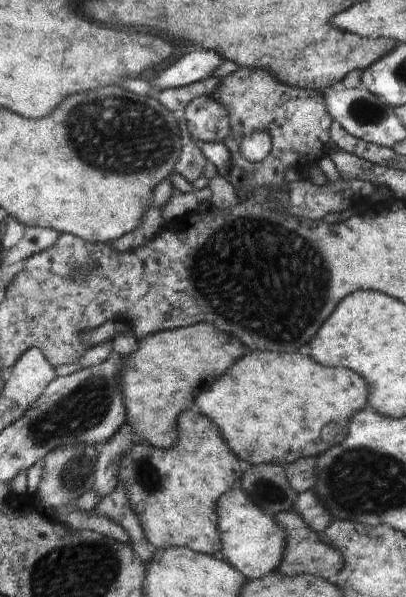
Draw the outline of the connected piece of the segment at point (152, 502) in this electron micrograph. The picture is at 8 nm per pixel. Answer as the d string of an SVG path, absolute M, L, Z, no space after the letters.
M198 409L185 410L178 427L179 441L174 448L158 448L139 439L119 465L119 484L124 483L128 489L130 505L156 549L188 547L211 556L223 549L217 520L218 499L240 487L245 472L218 425Z

